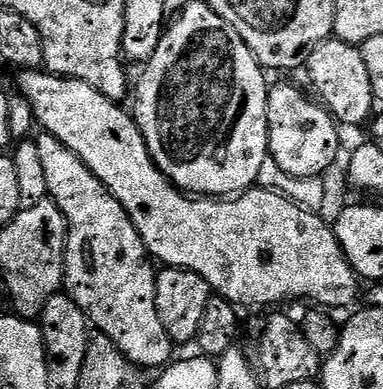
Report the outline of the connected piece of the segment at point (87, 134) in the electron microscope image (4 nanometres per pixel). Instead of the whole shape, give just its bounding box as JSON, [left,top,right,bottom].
[18,69,362,309]

